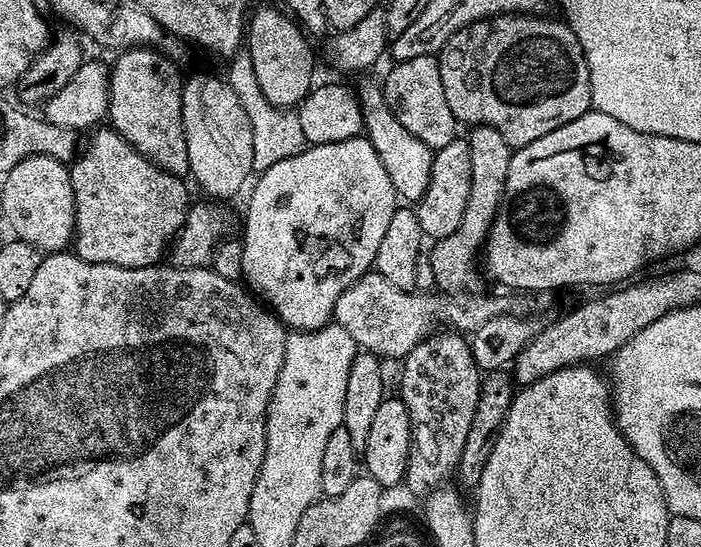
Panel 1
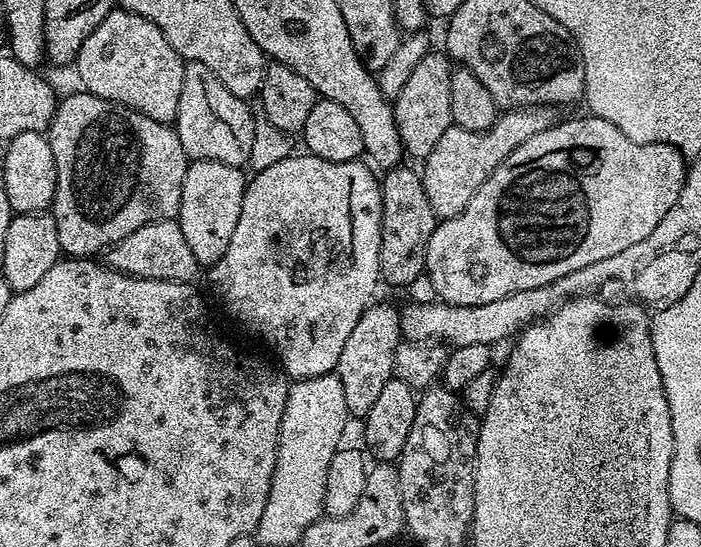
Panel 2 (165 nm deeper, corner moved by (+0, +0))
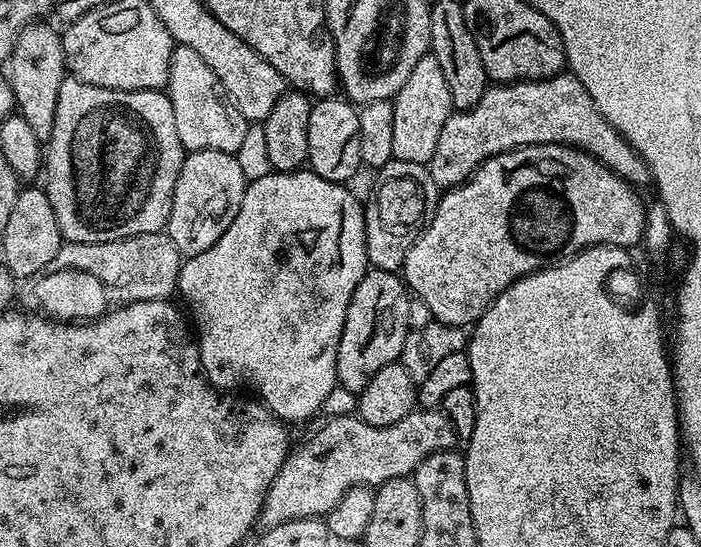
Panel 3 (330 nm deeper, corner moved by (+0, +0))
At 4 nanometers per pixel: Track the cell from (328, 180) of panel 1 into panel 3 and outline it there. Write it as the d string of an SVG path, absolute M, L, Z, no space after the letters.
M271 170L265 177L247 181L242 206L238 206L234 222L226 226L226 234L210 250L181 263L179 295L184 295L191 319L200 323L201 334L208 338L209 354L207 348L201 353L201 365L225 364L228 371L248 379L272 415L289 425L319 413L330 390L338 387L332 378L332 352L338 352L351 295L370 268L364 210L362 200L348 186L335 184L317 172Z

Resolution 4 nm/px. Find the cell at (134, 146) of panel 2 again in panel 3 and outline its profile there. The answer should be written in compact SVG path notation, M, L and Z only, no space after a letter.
M66 78L60 86L56 100L54 128L46 140L44 150L44 174L47 174L44 189L50 206L54 206L54 218L58 222L61 237L67 243L74 242L114 242L127 236L164 232L170 218L170 206L174 202L174 186L178 182L178 174L184 165L186 150L178 138L178 126L174 126L174 106L170 102L167 91L151 88L150 90L118 91L115 88L96 87L90 83L82 83L75 78Z

